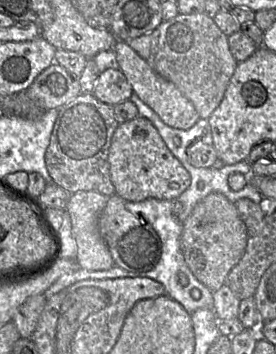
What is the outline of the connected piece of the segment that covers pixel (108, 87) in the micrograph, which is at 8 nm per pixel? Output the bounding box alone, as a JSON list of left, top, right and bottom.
[92,69,133,106]

